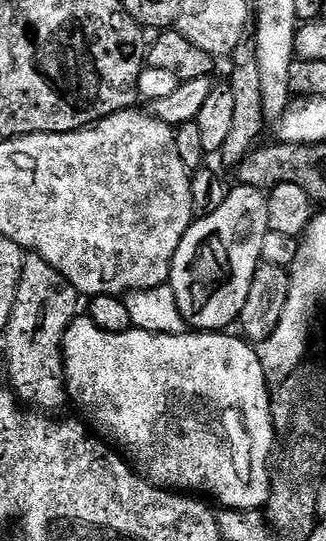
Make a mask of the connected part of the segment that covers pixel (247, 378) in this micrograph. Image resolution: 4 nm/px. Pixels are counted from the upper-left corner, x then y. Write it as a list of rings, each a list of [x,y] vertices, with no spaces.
[[[77,317],[69,325],[69,329],[63,338],[63,378],[67,385],[67,393],[70,402],[72,404],[76,403],[76,405],[79,406],[89,418],[91,418],[92,424],[90,423],[90,426],[94,428],[94,430],[98,432],[98,434],[102,436],[112,448],[122,452],[122,454],[129,460],[132,468],[134,468],[138,474],[142,475],[148,483],[152,483],[154,487],[161,487],[172,493],[183,493],[188,491],[191,493],[202,493],[204,496],[212,495],[217,502],[223,503],[219,505],[222,505],[224,508],[232,507],[233,509],[241,509],[242,511],[254,511],[256,509],[264,508],[267,504],[267,498],[271,496],[271,466],[273,463],[273,452],[277,447],[275,442],[275,426],[271,420],[271,399],[269,398],[269,391],[267,395],[267,382],[269,382],[269,376],[263,369],[263,363],[259,359],[258,350],[238,334],[235,334],[236,336],[227,334],[231,333],[184,333],[182,335],[162,335],[156,331],[141,331],[138,329],[132,329],[125,333],[105,333],[101,329],[97,329],[97,325],[93,325],[90,319],[86,317]]]

